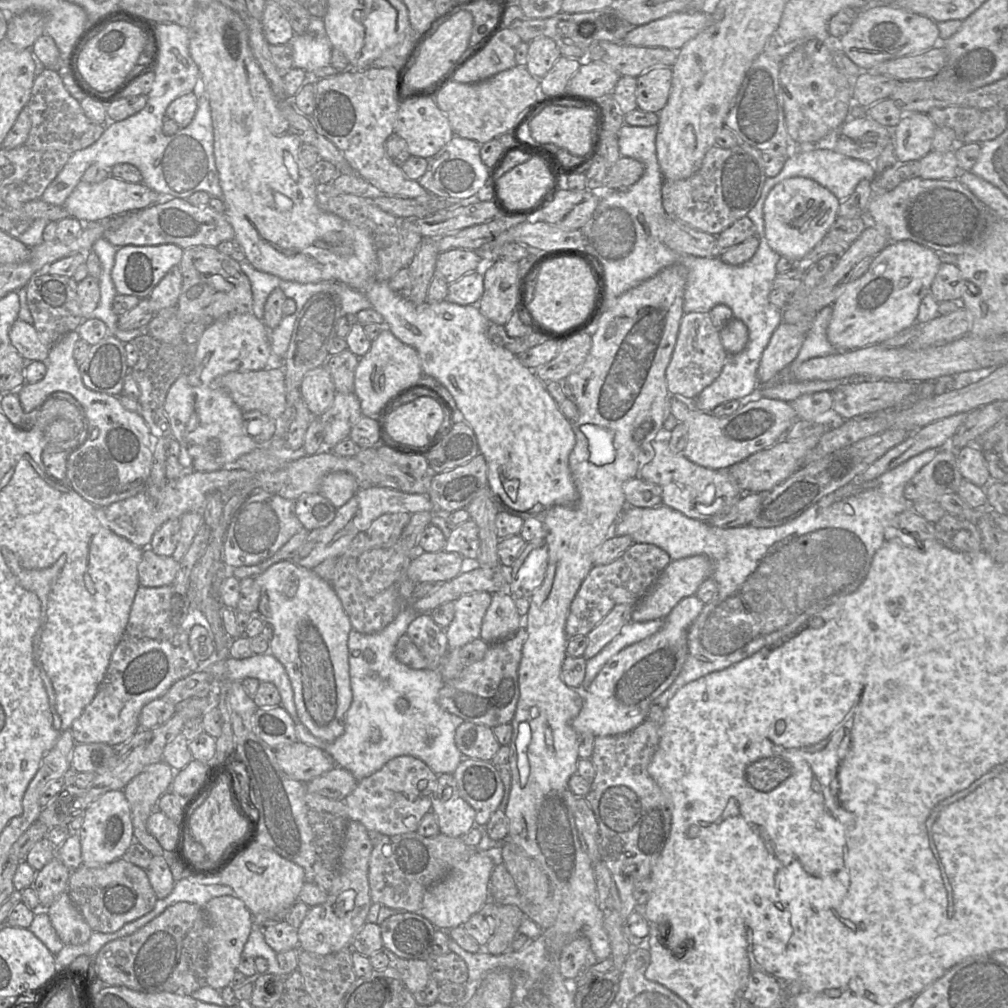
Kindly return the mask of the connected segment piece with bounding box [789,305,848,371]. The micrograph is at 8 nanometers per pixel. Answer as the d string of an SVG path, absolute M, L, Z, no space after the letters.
M826 306L814 317L809 331L796 358L790 363L789 370L795 370L801 363L815 357L823 357L848 350L836 349L827 339L827 328L833 314L833 308Z

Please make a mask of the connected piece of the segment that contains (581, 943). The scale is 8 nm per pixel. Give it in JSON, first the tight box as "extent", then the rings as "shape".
{"extent":[559,938,598,980],"shape":[[[573,938],[561,950],[559,971],[564,979],[575,980],[598,961],[588,938]]]}

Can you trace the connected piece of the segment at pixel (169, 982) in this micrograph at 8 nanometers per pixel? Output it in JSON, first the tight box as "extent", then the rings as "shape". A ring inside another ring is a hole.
{"extent":[94,902,212,995],"shape":[[[178,902],[131,935],[104,945],[94,957],[95,978],[102,985],[125,986],[143,993],[191,995],[206,984],[212,928],[205,909]]]}

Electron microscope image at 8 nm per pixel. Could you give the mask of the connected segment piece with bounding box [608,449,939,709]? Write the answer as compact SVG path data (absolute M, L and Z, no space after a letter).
M928 449L874 480L861 484L850 482L821 498L798 518L775 527L744 525L719 528L689 518L665 505L653 508L629 507L624 510L608 538L628 535L634 543L654 544L667 552L671 560L705 555L712 561L712 577L718 584L717 595L704 604L702 612L689 628L688 654L680 673L653 703L664 709L685 684L754 655L796 631L810 616L820 613L838 596L854 592L865 579L874 554L885 542L885 528L896 515L912 508L912 502L904 496L905 486L922 467L934 459L938 450Z

